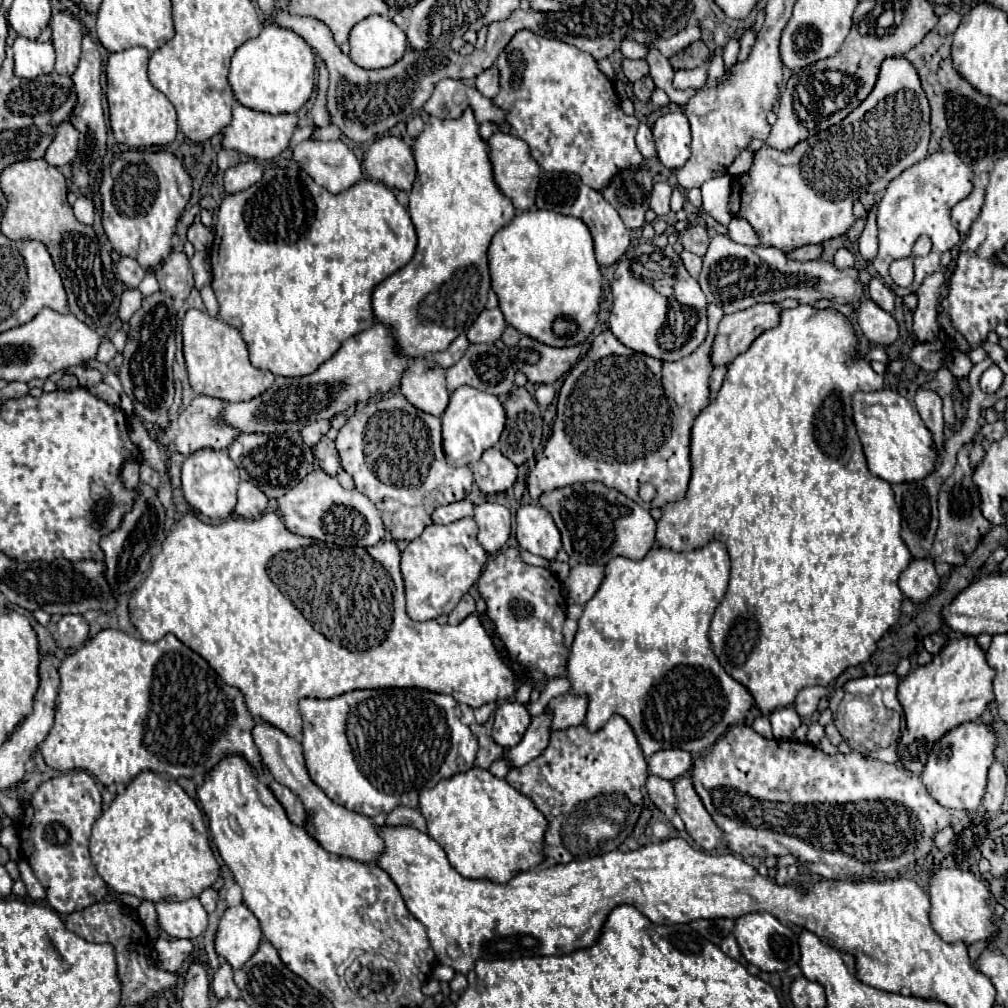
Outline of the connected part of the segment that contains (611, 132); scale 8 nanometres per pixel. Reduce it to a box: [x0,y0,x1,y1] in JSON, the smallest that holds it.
[493,29,645,191]

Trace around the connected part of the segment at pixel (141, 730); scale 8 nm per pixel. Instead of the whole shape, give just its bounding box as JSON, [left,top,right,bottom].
[37,629,261,787]

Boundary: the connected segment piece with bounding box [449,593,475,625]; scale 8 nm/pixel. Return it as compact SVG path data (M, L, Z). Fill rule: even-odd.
M465 593L459 601L459 605L449 613L449 625L459 625L465 617L469 617L471 613L475 613L475 599Z

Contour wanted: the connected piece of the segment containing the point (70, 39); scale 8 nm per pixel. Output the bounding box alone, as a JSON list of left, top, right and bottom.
[51,13,81,75]

